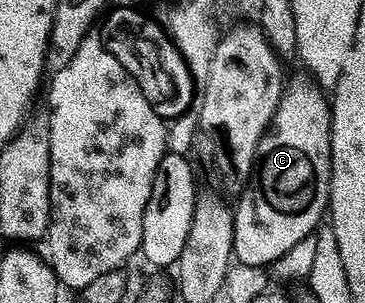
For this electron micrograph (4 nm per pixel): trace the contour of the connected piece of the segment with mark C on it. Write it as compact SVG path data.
M305 77L294 78L291 82L289 79L288 85L283 89L282 99L276 108L274 119L270 121L270 129L266 131L266 135L258 145L256 165L253 174L250 176L248 189L241 195L243 198L239 200L238 206L236 202L236 209L234 210L234 258L244 266L266 268L269 267L271 262L280 260L280 256L284 256L284 252L288 252L288 248L294 247L295 244L300 244L300 240L311 237L315 233L330 205L330 112L332 106L328 101L327 95L326 98L322 95L325 94L323 87L319 86L313 77Z

